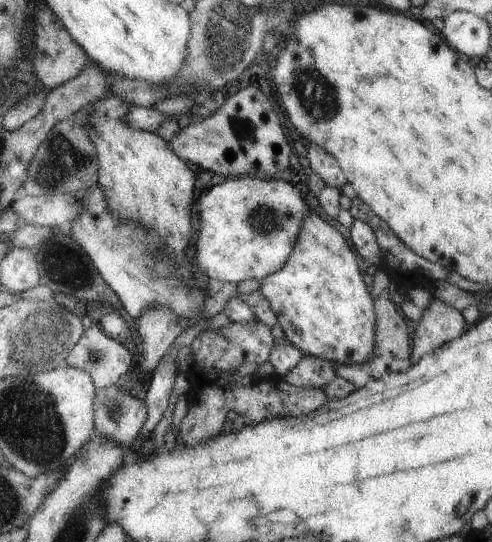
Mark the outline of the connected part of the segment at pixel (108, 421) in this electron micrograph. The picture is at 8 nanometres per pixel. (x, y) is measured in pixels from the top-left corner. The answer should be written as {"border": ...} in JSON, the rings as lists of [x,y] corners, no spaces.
{"border":[[[117,385],[95,388],[93,406],[97,410],[95,422],[99,434],[111,435],[111,439],[127,451],[131,441],[135,439],[141,423],[146,421],[146,402],[122,392]]]}

